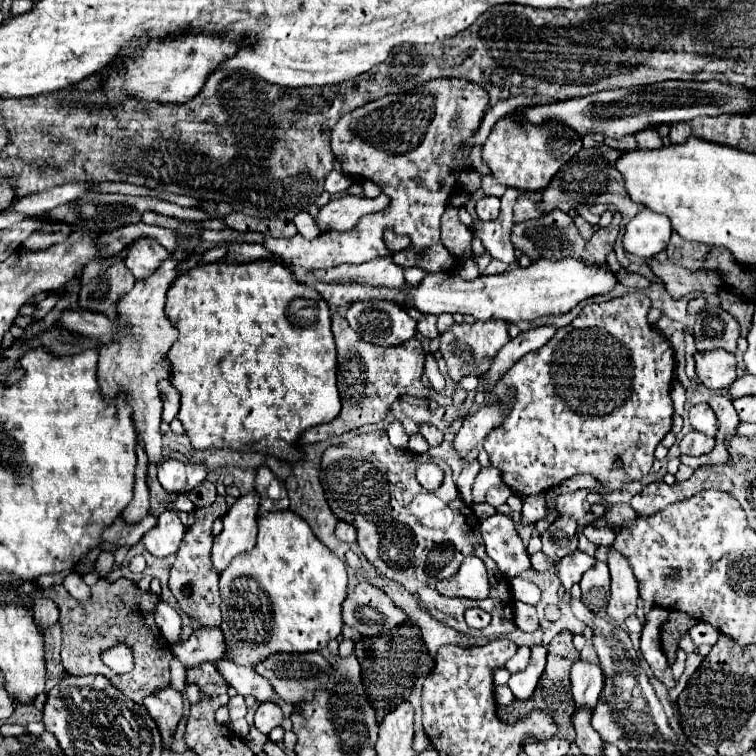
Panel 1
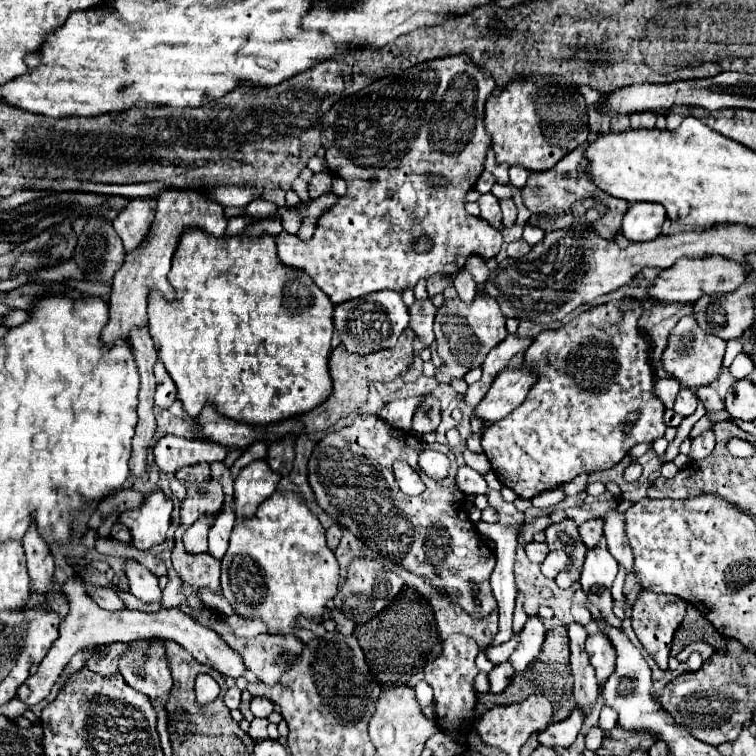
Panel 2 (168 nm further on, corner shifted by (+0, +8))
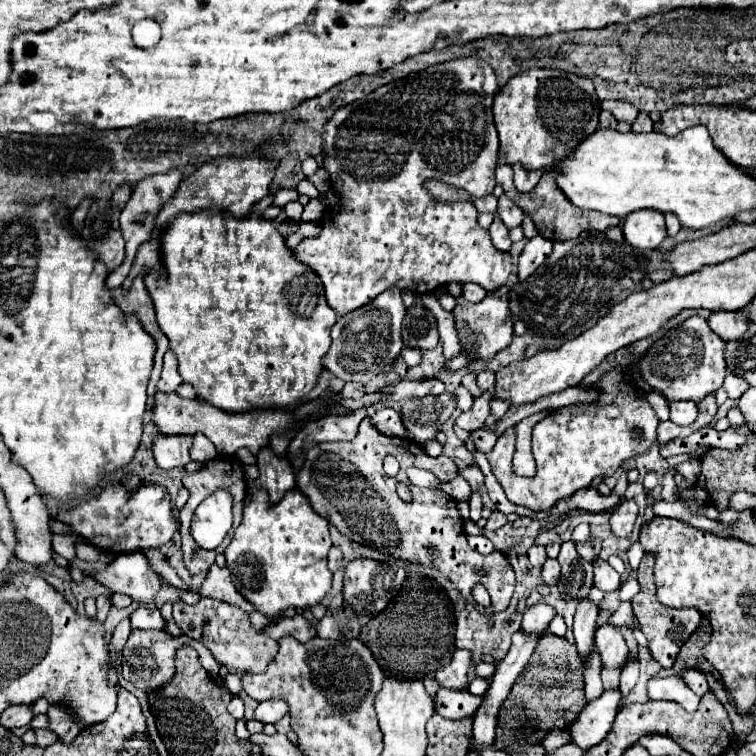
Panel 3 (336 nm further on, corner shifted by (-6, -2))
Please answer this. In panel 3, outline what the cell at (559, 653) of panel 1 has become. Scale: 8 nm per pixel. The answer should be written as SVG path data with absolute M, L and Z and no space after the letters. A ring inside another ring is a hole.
M545 633L537 641L537 647L535 647L527 667L519 673L509 697L501 705L499 729L497 729L499 737L501 737L501 729L505 729L505 721L513 727L513 721L517 715L521 715L523 719L533 717L537 721L539 729L549 729L549 727L567 729L569 723L587 705L583 687L585 687L583 663L581 663L581 657L577 655L577 647L563 637L557 637L553 633ZM521 703L525 705L525 713L517 709L517 705L521 705Z

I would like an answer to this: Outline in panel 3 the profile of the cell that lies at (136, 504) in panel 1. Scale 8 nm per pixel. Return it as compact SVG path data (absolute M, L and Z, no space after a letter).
M137 279L133 281L133 291L129 291L129 295L125 295L125 291L121 291L121 287L113 289L111 291L113 301L117 303L117 306L121 307L125 313L137 313L139 319L141 319L141 325L145 327L145 331L155 339L157 343L157 353L155 353L155 365L153 365L153 371L151 371L151 379L149 379L149 387L147 387L147 411L151 413L151 407L153 407L153 395L155 395L155 385L157 385L157 379L161 375L161 367L163 367L163 355L165 351L169 349L169 341L165 337L165 333L157 327L157 319L155 319L155 307L153 307L153 301L151 301L151 295L147 293L145 285L143 285L143 279Z

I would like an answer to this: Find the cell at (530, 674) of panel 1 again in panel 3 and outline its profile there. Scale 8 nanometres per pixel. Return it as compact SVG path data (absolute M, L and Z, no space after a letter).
M535 603L523 613L523 629L525 633L545 633L551 619L555 617L555 609L547 603Z

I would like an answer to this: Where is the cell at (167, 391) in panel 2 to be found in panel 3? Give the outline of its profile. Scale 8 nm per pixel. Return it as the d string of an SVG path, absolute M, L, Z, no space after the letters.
M169 349L165 353L165 363L163 363L163 373L161 379L157 381L157 389L163 393L171 393L177 391L177 387L181 385L181 375L177 373L177 357L173 355L173 351Z

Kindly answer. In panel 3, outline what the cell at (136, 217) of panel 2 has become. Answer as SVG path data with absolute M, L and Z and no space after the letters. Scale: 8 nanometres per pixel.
M167 171L165 175L149 175L149 179L141 179L141 183L137 183L137 187L133 189L131 199L123 207L121 219L119 219L121 231L123 231L123 237L125 237L125 243L127 243L125 245L125 261L119 269L115 269L107 276L105 281L107 289L115 289L122 285L133 265L137 247L141 243L145 243L145 239L149 239L149 231L153 231L153 219L157 219L157 211L161 211L163 205L173 197L179 181L181 181L181 175L177 175L177 171Z

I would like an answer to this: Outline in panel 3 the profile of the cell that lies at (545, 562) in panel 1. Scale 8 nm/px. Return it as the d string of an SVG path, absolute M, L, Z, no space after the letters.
M531 545L529 551L527 551L527 557L529 557L531 565L535 565L535 567L543 567L543 563L547 561L545 547L543 547L543 545Z

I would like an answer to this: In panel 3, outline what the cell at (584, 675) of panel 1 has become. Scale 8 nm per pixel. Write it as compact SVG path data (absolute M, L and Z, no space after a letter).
M603 625L595 633L595 643L599 647L599 655L603 665L621 667L627 659L627 645L617 625Z

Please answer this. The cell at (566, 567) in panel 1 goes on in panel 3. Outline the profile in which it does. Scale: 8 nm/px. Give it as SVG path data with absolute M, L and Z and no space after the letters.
M547 559L545 565L543 565L543 581L547 585L557 585L561 577L561 567L559 567L559 561L557 559Z

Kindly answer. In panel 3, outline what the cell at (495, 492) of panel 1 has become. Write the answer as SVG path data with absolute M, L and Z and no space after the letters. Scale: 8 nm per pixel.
M455 477L455 479L451 479L451 481L447 481L447 483L439 483L441 485L441 489L449 495L449 497L453 497L455 501L459 501L459 499L469 499L471 497L471 487L469 487L469 483L463 479L463 477Z

